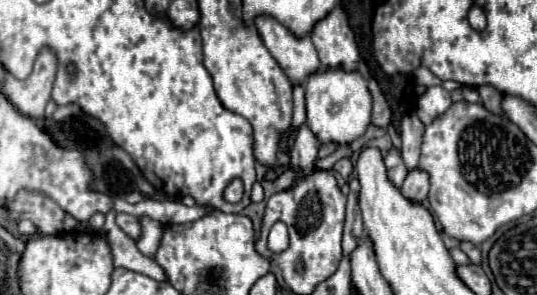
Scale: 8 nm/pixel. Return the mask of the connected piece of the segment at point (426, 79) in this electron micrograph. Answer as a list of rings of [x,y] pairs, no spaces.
[[[419,67],[415,73],[415,83],[417,85],[425,85],[425,87],[431,87],[431,85],[445,85],[445,81],[441,81],[439,77],[435,77],[427,67]]]

